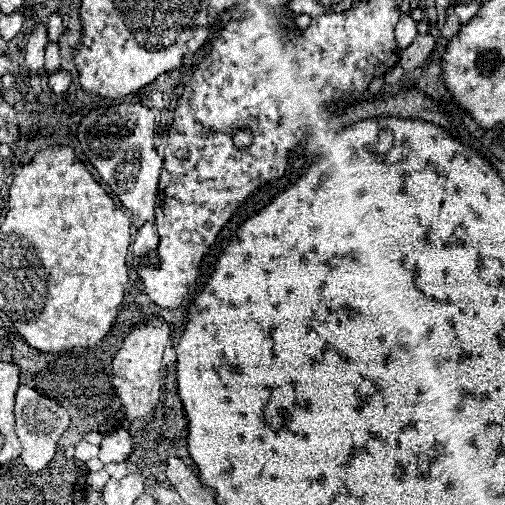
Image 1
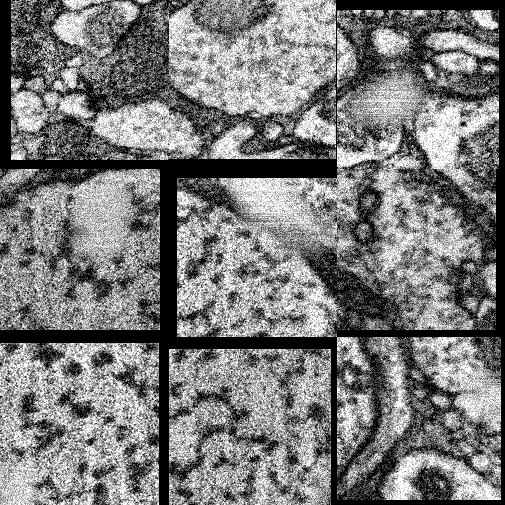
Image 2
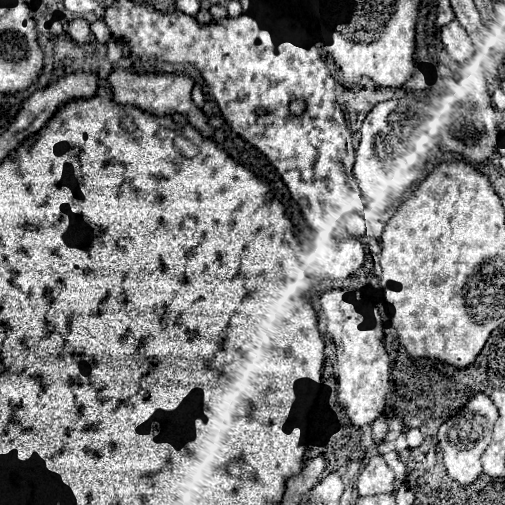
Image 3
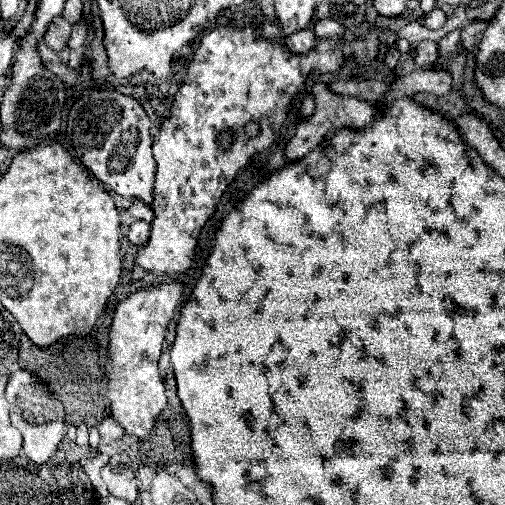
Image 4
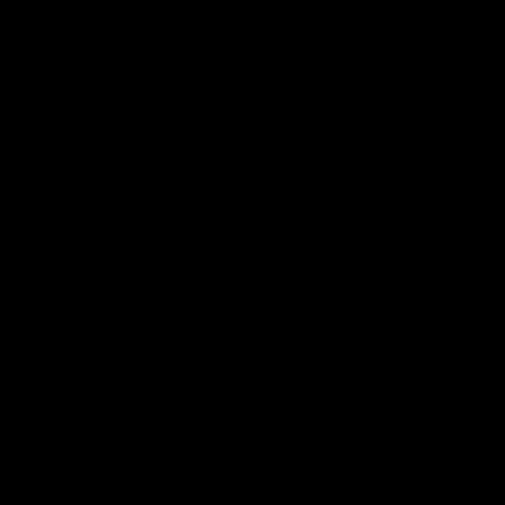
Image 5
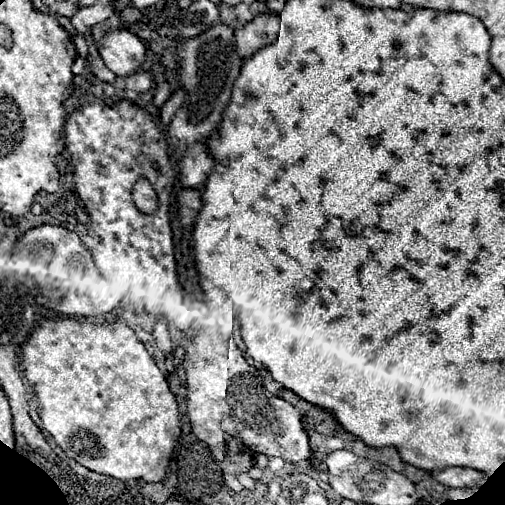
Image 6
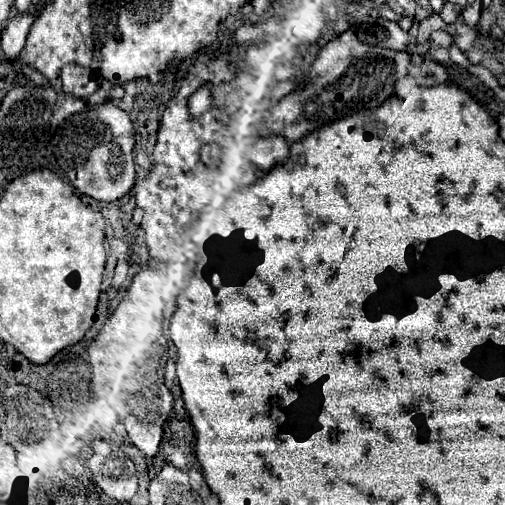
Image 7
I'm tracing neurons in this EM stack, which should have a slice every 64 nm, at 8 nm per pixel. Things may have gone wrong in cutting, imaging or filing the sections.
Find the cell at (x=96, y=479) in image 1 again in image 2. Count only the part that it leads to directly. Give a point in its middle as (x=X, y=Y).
(x=36, y=84)

